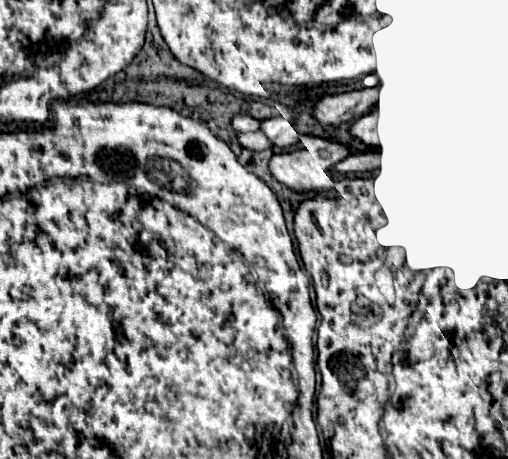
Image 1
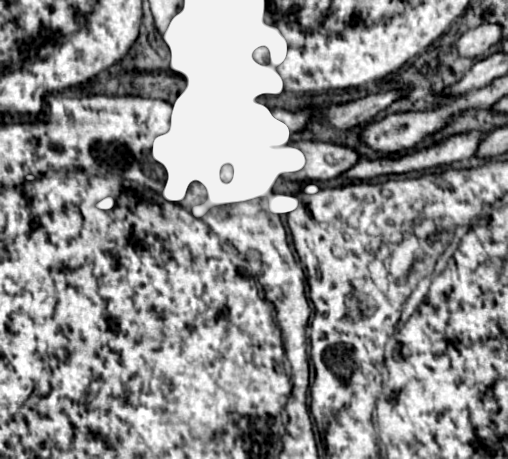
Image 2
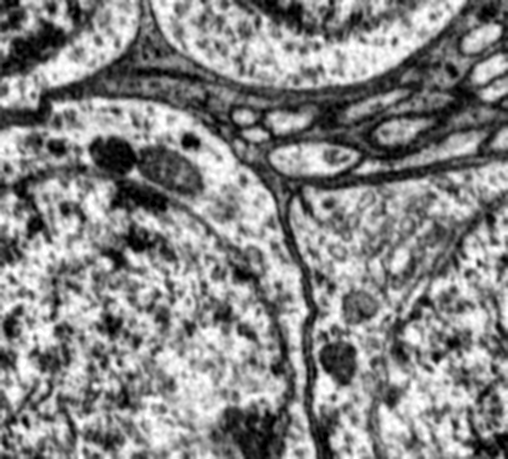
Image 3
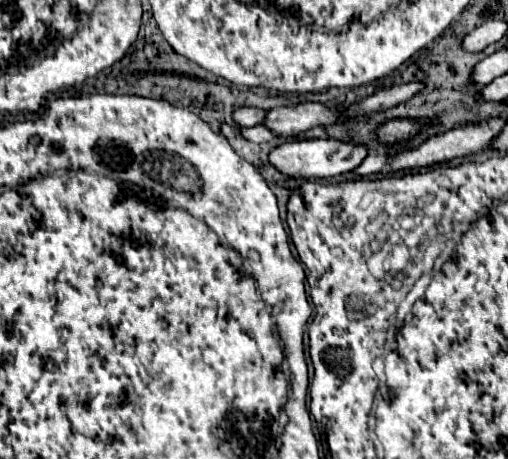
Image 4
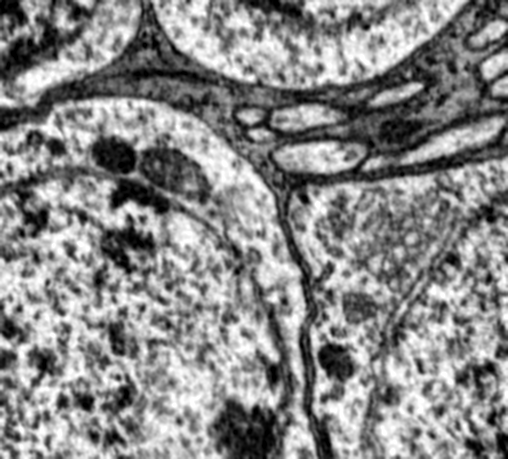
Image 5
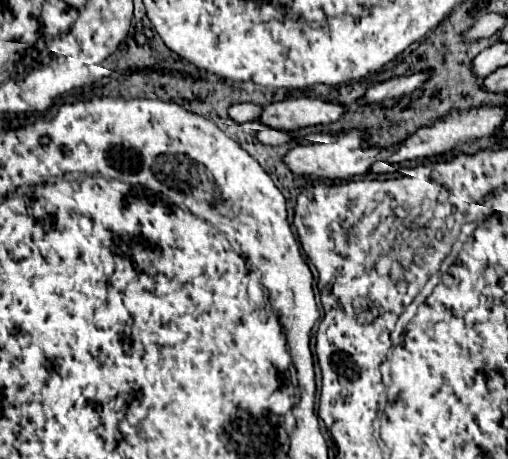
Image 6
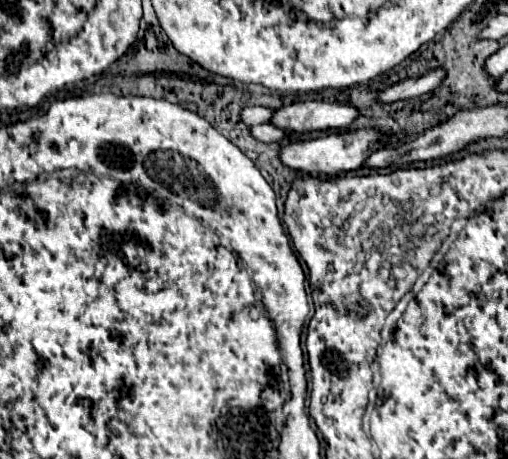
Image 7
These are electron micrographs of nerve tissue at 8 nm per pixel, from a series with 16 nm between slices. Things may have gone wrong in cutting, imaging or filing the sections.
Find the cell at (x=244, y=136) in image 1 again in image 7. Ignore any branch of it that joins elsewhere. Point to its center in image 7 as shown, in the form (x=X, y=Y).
(x=268, y=134)

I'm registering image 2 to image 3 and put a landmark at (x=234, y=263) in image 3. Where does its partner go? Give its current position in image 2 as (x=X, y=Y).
(x=234, y=263)

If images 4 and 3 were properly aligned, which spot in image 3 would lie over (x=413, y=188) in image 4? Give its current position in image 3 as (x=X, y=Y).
(x=413, y=188)

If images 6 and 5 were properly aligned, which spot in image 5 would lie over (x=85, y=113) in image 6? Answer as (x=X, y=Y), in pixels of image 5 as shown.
(x=76, y=110)

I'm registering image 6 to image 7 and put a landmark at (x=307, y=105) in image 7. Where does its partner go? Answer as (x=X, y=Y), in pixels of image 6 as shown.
(x=298, y=102)

